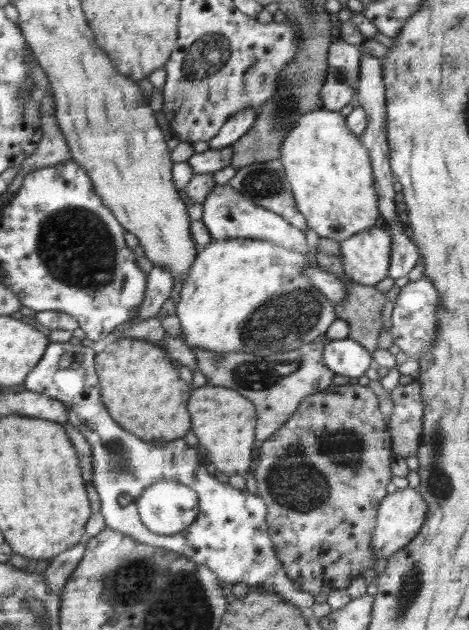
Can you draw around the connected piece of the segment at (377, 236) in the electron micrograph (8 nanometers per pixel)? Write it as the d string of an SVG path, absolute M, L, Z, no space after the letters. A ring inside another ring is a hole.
M384 225L354 235L342 242L346 278L376 286L389 275L393 233Z

